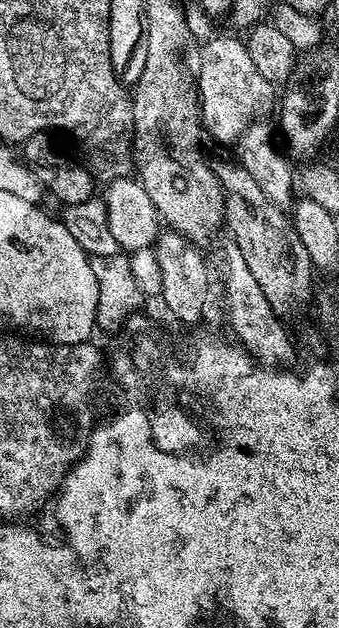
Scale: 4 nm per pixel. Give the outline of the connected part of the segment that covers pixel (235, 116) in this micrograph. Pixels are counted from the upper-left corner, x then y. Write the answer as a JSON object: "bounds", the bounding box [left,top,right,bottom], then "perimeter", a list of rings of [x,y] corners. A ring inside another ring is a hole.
{"bounds":[196,37,276,143],"perimeter":[[[240,37],[238,38],[214,38],[202,50],[202,79],[199,77],[196,82],[198,88],[198,105],[202,115],[202,125],[205,133],[210,134],[218,142],[237,143],[242,137],[242,133],[251,126],[251,124],[263,116],[270,109],[273,111],[276,106],[276,94],[274,98],[275,87],[272,82],[265,79],[260,74],[259,69],[252,62],[249,55],[247,43]]]}

